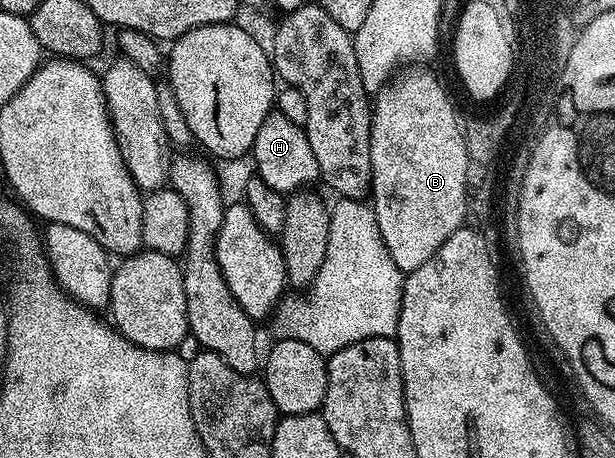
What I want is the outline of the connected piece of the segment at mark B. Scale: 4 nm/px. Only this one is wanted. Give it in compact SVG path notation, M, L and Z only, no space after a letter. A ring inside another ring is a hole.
M411 66L406 70L400 71L388 83L386 88L379 89L374 97L373 111L371 113L371 146L372 182L369 203L375 210L377 226L381 230L381 238L389 250L389 258L393 258L393 262L397 262L399 269L406 274L417 270L417 266L425 266L425 262L429 262L429 258L433 258L433 254L437 254L441 242L445 242L445 238L449 238L449 234L453 234L458 228L464 227L466 220L463 219L469 216L469 184L467 186L469 159L467 157L467 142L464 136L464 129L461 127L461 122L459 126L459 116L455 113L454 102L447 97L445 89L439 88L439 80L433 73L426 72L423 66Z

